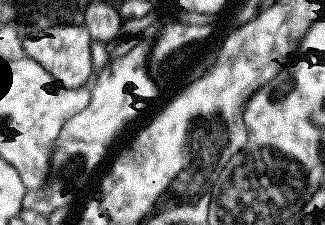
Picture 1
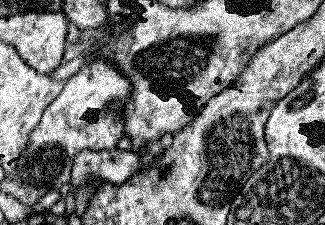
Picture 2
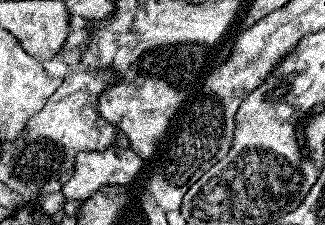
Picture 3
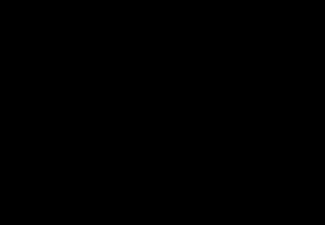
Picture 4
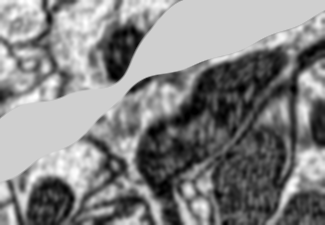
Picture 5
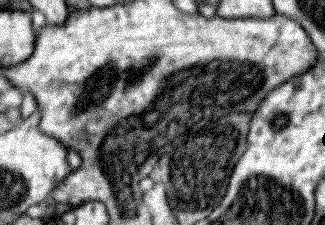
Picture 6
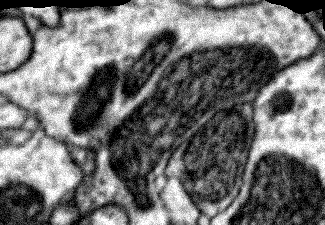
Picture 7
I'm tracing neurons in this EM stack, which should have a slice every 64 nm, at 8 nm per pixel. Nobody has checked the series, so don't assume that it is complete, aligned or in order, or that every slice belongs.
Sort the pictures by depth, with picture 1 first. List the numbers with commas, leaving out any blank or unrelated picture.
1, 2, 3, 5, 6, 7

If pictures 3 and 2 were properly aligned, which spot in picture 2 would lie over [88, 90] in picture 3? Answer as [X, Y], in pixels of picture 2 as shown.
[83, 97]

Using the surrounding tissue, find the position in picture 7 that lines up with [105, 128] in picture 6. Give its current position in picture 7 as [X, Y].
[115, 127]

